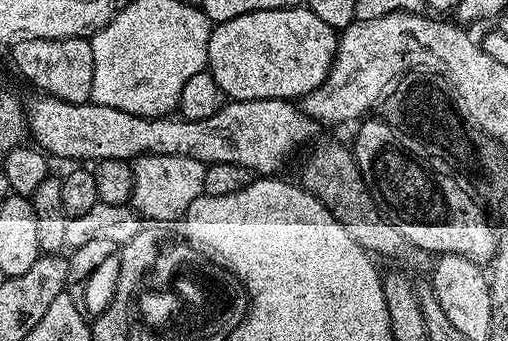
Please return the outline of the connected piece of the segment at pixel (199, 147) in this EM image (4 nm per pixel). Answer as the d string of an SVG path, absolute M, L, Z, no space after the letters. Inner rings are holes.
M35 95L25 105L29 137L43 153L55 157L68 157L71 163L98 163L105 159L117 159L130 162L136 157L148 153L153 155L173 155L188 157L202 161L209 166L213 163L237 163L251 170L255 175L275 175L278 169L314 135L317 123L309 114L303 112L298 104L282 97L273 99L249 99L248 101L228 100L217 111L217 115L209 115L209 119L185 121L175 115L165 117L138 117L125 111L117 111L117 107L105 107L88 103L74 105L56 97Z

